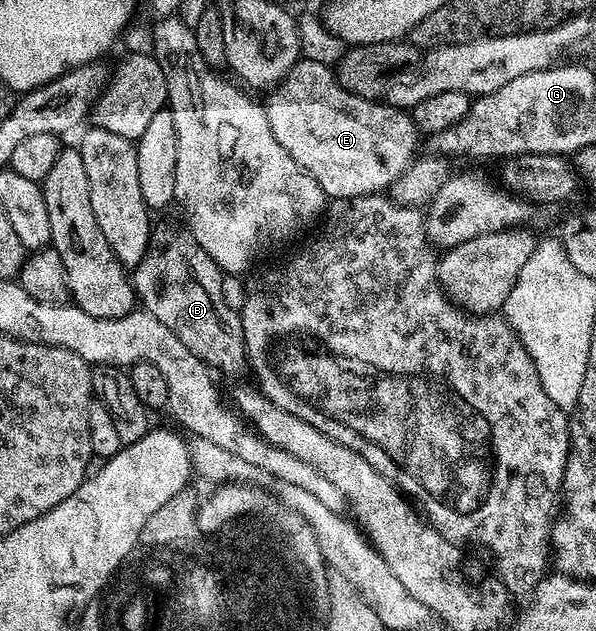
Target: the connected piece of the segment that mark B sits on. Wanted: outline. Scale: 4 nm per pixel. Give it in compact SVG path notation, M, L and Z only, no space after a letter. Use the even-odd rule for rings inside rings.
M163 222L159 226L158 223L151 231L147 253L130 271L129 277L138 305L157 316L157 320L161 320L165 328L175 331L181 344L185 344L185 348L189 348L193 356L197 356L215 372L221 370L225 374L248 373L247 349L239 319L240 311L225 304L225 297L222 295L224 273L213 260L213 256L209 256L209 252L205 252L205 248L197 244L186 225L174 226L171 222Z

